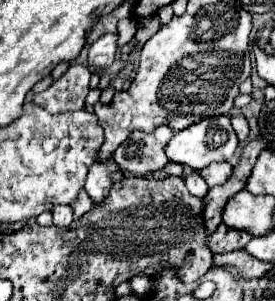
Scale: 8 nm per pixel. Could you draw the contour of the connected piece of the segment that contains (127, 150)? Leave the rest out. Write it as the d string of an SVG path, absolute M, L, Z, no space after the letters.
M158 126L152 134L134 132L118 146L114 152L114 162L122 172L132 176L146 176L168 164L164 146L170 140L172 130L168 126Z

